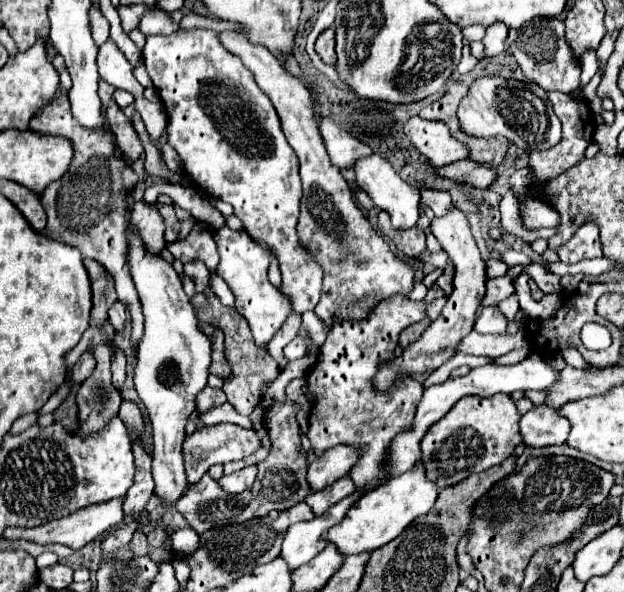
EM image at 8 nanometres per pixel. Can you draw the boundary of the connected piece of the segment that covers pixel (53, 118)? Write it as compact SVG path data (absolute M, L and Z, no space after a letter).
M101 80L97 92L101 98L101 116L103 116L101 130L89 130L89 128L83 128L79 122L75 122L67 94L53 98L45 108L39 110L39 114L31 118L33 132L49 134L49 136L65 136L67 140L71 140L73 150L75 150L69 170L59 180L51 182L41 194L41 204L47 212L47 228L43 230L43 234L47 238L53 238L57 242L77 248L83 258L91 258L99 262L113 276L119 302L123 302L131 314L133 346L137 346L143 334L143 314L141 314L139 296L137 296L137 290L135 290L135 284L129 272L129 264L127 264L129 242L125 236L129 196L133 194L137 186L137 174L117 154L115 138L109 130L105 110L109 102L113 100L115 86Z

